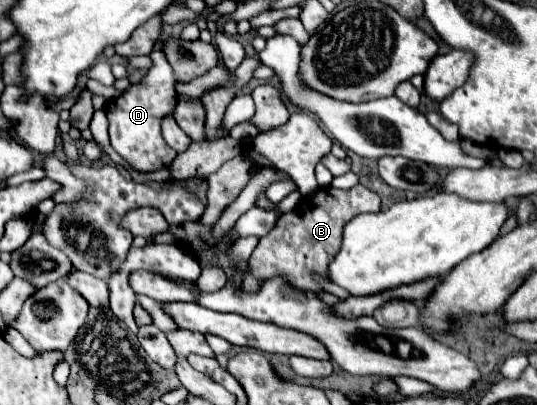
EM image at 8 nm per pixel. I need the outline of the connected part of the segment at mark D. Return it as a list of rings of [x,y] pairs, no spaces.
[[[160,47],[150,53],[154,59],[152,69],[142,77],[138,85],[130,85],[126,93],[118,99],[106,103],[106,115],[110,121],[110,143],[112,147],[136,169],[136,171],[158,171],[170,167],[176,157],[176,151],[164,143],[160,133],[160,121],[174,111],[174,71],[166,61],[166,55]]]

